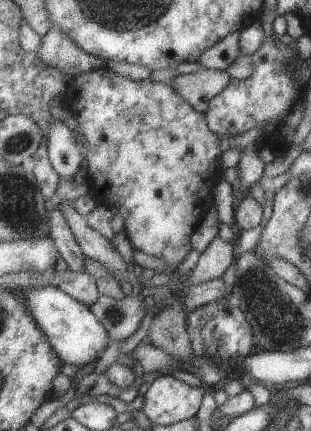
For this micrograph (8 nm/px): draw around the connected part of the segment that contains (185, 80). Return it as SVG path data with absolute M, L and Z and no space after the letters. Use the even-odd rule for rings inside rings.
M202 68L197 73L177 75L171 81L171 86L191 104L191 107L199 113L205 113L210 99L221 93L232 79L226 70Z

